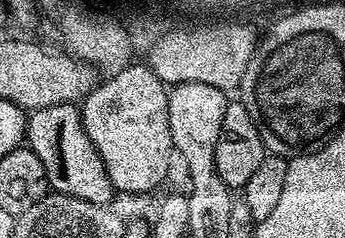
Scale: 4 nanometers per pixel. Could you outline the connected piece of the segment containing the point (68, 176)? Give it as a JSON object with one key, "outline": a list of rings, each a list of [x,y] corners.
{"outline":[[[70,102],[30,111],[25,142],[41,160],[47,172],[47,185],[52,191],[80,198],[94,206],[107,206],[113,187],[93,140],[89,140],[87,131],[79,124],[67,134],[71,118],[78,119],[80,114],[80,107]]]}

